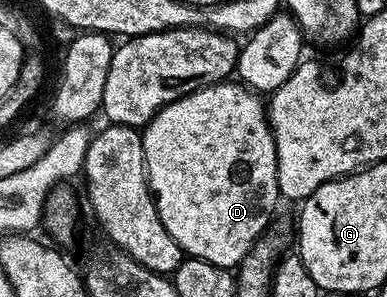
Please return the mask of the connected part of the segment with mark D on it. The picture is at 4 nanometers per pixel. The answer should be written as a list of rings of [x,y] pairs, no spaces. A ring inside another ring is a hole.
[[[219,82],[209,84],[207,88],[197,88],[176,102],[164,106],[141,129],[144,146],[144,162],[146,163],[146,181],[150,184],[150,192],[154,196],[154,205],[160,214],[160,222],[164,222],[164,230],[176,238],[187,257],[212,262],[212,266],[220,266],[231,270],[237,269],[242,259],[250,253],[260,237],[271,227],[270,215],[274,207],[280,204],[278,195],[278,167],[276,166],[276,142],[270,129],[270,121],[266,118],[267,105],[259,93],[249,89],[241,82]]]

